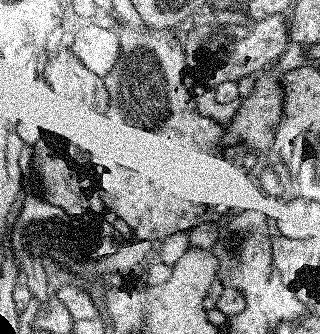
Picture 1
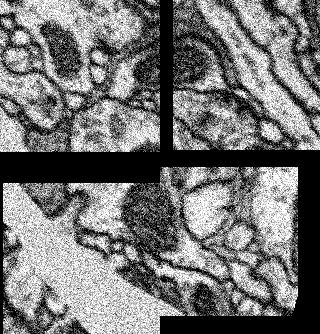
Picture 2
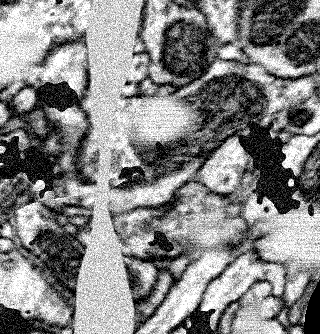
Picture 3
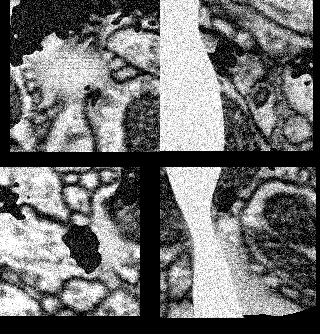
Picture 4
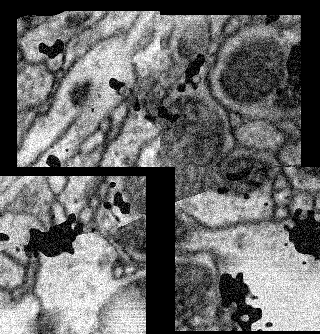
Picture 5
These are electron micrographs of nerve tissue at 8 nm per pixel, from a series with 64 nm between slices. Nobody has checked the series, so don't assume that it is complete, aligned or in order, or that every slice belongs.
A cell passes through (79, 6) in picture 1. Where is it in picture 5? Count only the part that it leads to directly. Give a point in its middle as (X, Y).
(160, 60)

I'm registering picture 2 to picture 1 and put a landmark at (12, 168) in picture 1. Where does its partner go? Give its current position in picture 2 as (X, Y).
(265, 99)

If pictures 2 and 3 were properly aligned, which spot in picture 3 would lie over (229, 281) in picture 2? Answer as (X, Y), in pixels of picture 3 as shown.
(319, 75)

